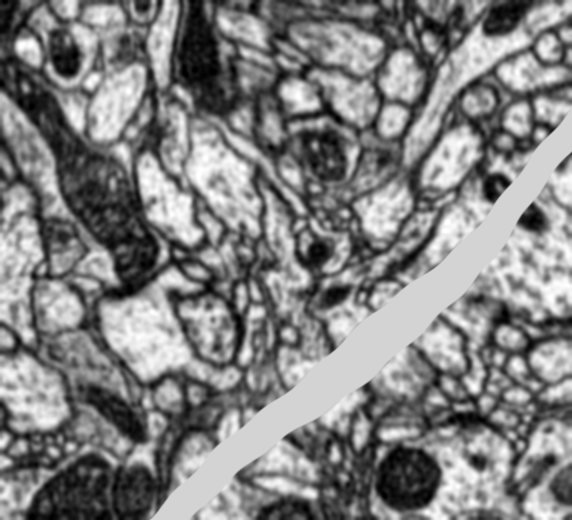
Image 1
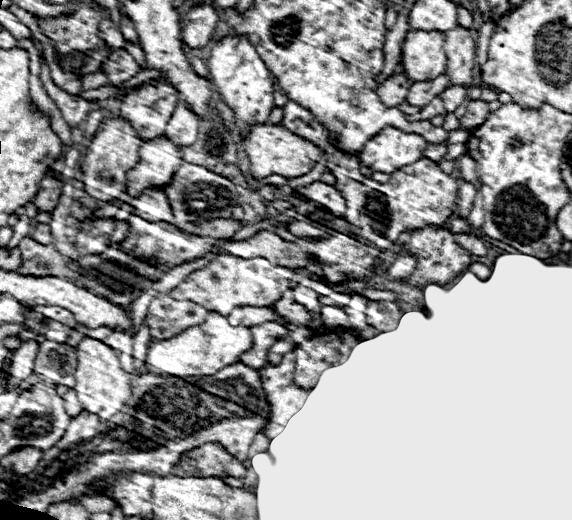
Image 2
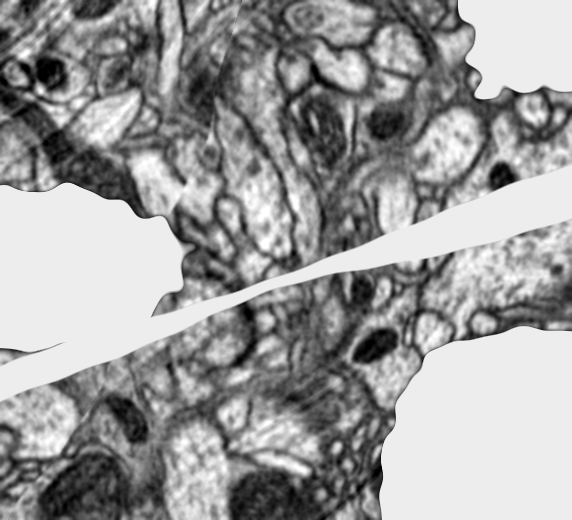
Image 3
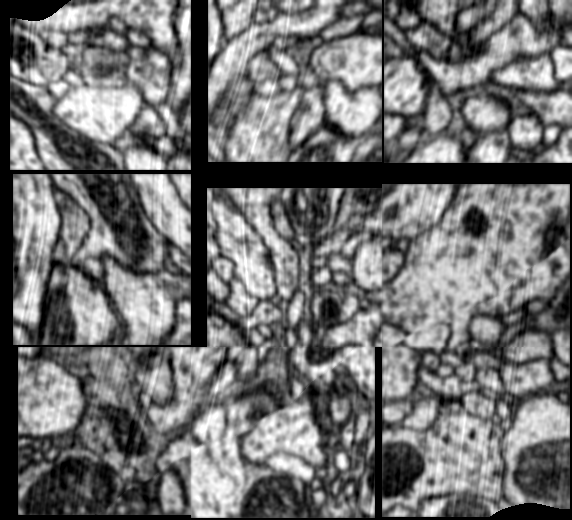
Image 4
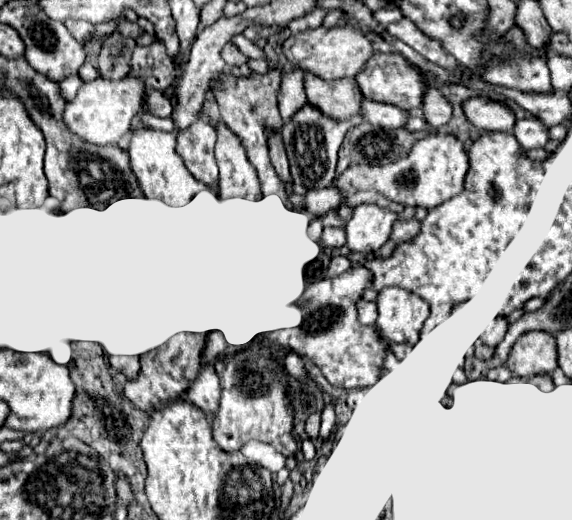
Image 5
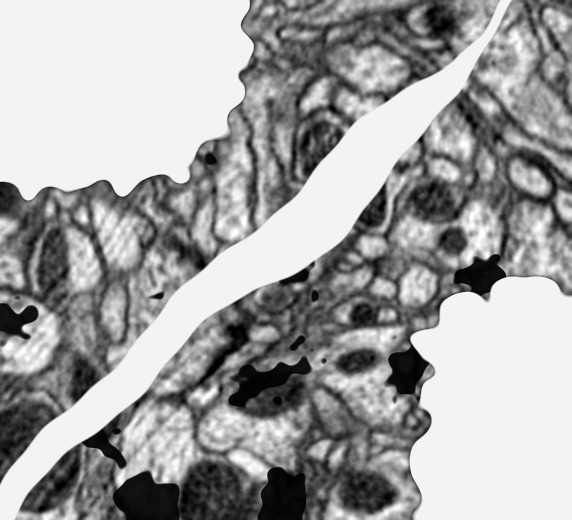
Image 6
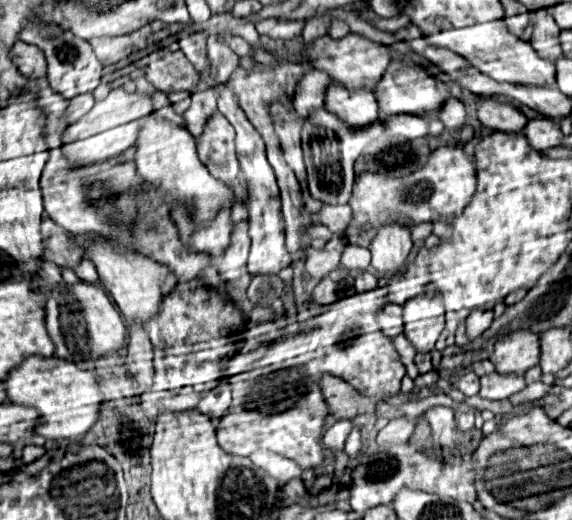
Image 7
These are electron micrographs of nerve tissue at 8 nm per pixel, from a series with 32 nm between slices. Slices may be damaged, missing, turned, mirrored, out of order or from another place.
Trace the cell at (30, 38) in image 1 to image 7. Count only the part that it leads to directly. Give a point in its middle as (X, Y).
(31, 62)

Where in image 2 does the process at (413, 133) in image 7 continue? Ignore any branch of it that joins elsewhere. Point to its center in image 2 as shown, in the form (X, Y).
(182, 130)

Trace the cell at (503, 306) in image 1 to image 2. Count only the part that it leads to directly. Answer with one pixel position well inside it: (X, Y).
(323, 35)

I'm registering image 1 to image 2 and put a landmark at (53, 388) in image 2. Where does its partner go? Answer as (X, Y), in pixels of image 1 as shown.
(98, 56)

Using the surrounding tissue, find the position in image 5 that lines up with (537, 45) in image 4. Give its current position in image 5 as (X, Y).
(532, 54)

